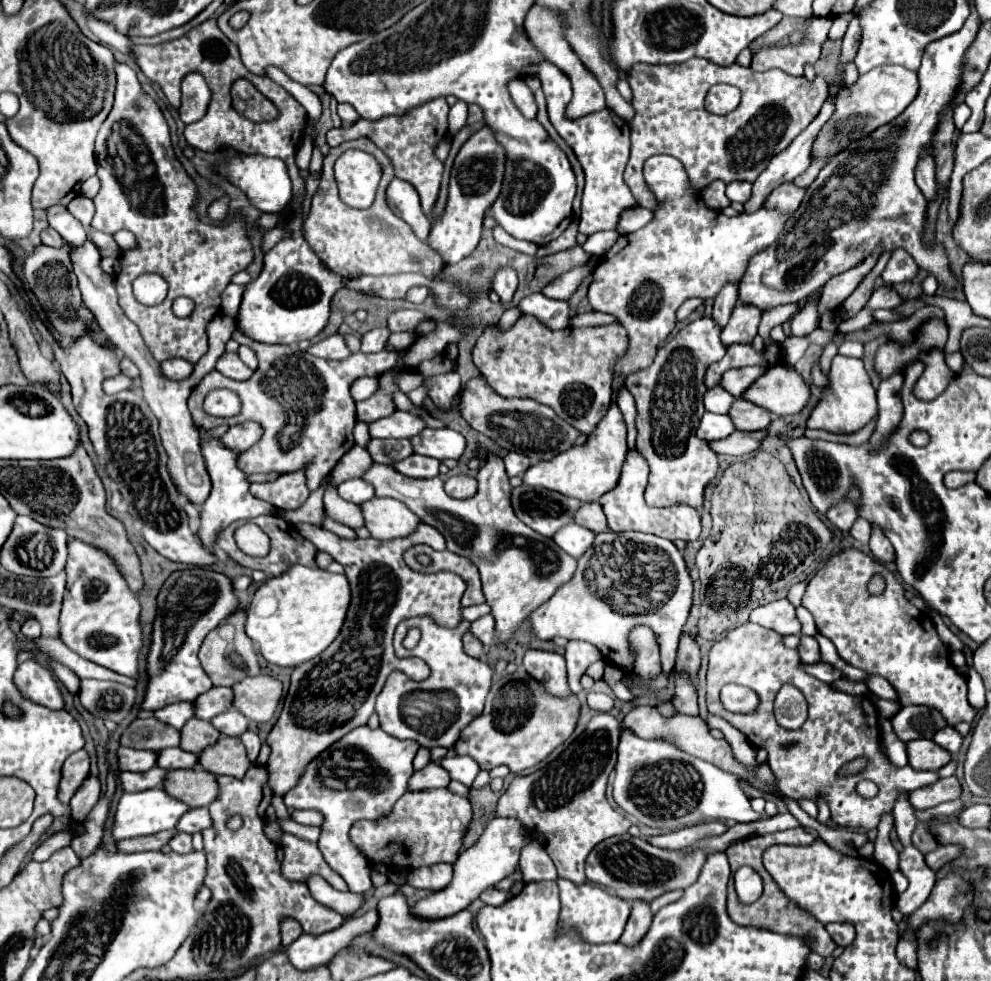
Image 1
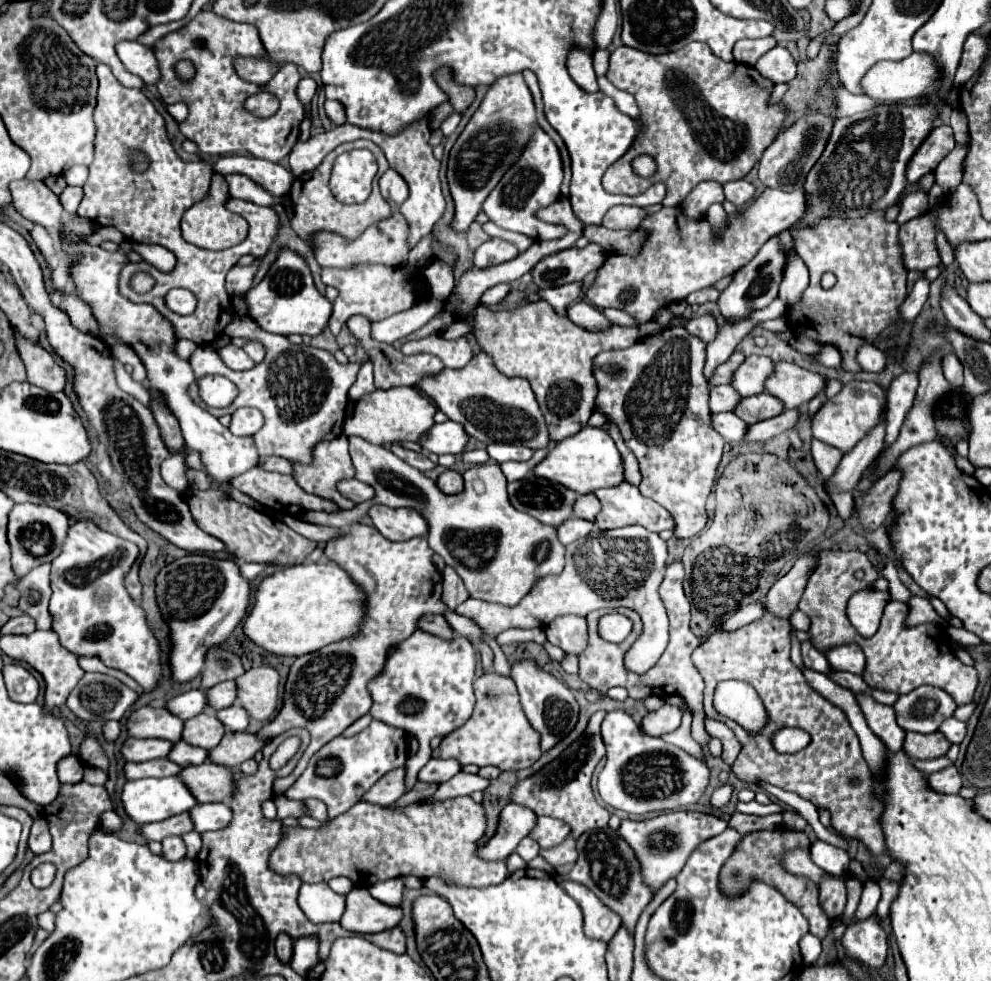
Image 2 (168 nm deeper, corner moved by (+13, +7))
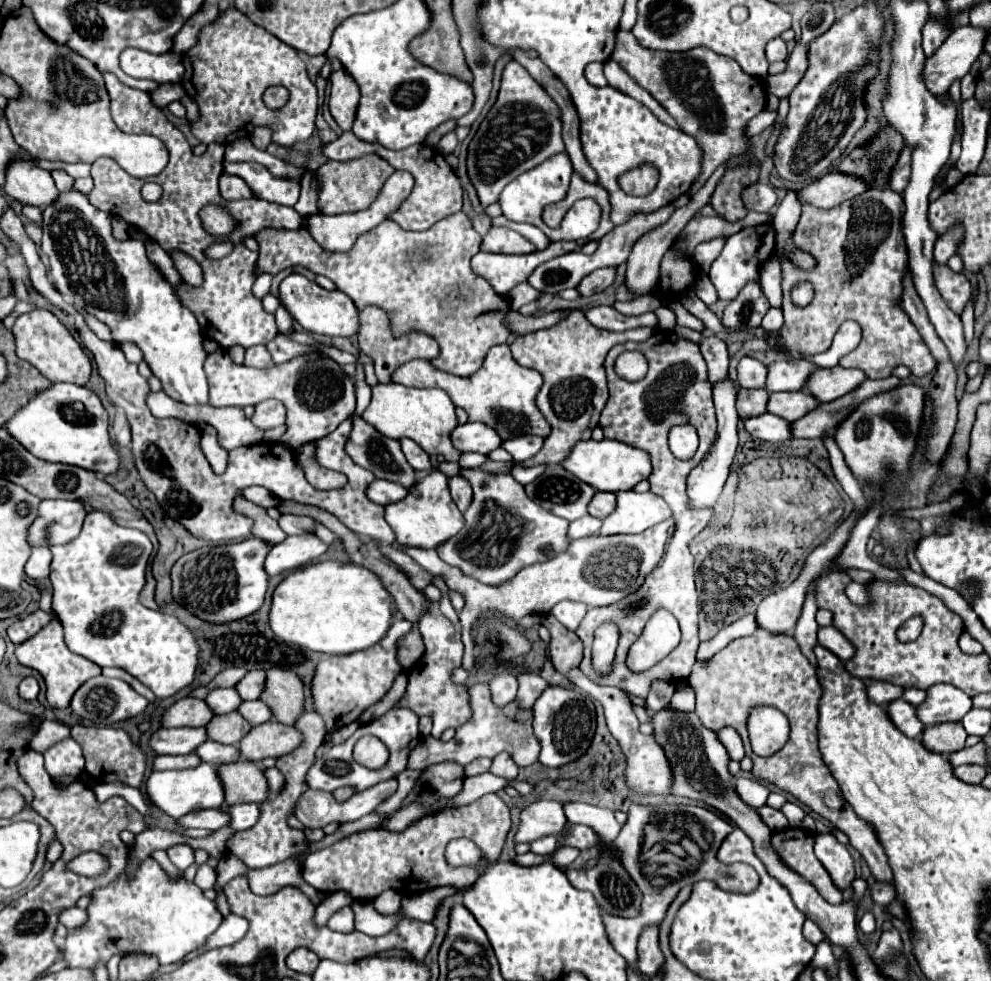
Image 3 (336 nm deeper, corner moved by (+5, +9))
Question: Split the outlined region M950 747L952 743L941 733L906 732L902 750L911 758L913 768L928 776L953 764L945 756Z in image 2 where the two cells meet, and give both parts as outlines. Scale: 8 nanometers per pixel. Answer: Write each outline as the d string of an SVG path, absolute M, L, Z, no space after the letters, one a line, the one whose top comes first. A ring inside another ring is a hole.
M906 732L902 750L911 760L929 760L945 756L952 743L941 733Z
M947 756L937 757L929 760L912 760L913 768L919 770L923 775L931 775L944 767L951 766L952 761L947 759Z

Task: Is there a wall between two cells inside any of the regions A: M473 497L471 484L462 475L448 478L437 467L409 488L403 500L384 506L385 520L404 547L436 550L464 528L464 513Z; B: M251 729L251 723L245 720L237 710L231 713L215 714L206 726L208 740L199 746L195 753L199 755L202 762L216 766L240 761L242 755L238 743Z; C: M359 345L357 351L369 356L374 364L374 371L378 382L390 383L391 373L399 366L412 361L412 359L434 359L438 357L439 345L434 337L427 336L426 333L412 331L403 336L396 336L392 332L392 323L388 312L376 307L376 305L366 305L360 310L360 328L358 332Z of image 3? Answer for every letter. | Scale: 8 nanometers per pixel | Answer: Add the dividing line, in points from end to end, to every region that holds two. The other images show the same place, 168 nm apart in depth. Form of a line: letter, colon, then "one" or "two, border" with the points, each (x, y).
A: two, border (448, 478), (447, 484), (452, 501), (463, 514)
B: two, border (208, 740), (211, 739), (216, 742), (237, 746)
C: one

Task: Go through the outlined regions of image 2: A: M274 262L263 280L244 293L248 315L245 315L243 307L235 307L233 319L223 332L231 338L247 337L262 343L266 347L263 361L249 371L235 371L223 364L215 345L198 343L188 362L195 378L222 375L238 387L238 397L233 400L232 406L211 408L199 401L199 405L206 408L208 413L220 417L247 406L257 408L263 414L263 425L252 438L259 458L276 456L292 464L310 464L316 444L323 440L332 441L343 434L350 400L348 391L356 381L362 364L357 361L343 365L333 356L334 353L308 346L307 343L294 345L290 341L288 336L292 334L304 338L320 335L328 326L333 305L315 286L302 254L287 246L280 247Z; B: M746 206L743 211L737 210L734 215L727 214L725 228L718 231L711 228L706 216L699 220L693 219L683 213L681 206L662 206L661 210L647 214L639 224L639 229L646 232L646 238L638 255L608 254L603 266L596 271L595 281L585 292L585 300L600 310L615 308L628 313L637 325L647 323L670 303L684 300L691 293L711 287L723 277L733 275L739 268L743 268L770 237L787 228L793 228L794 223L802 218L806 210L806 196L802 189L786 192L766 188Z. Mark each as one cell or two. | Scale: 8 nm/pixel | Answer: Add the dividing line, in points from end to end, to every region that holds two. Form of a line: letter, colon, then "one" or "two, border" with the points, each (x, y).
A: two, border (247, 316), (264, 330), (287, 336)
B: one

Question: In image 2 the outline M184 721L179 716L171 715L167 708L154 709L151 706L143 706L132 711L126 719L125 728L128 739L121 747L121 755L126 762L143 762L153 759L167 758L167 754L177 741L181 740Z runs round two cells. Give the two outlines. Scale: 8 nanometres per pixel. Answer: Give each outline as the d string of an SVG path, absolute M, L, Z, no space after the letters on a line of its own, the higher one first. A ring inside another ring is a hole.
M143 706L132 711L126 719L125 728L129 738L163 739L174 744L181 740L183 724L184 721L171 715L167 708Z
M128 738L121 747L121 755L126 762L143 762L153 759L167 758L167 754L174 745L163 739Z

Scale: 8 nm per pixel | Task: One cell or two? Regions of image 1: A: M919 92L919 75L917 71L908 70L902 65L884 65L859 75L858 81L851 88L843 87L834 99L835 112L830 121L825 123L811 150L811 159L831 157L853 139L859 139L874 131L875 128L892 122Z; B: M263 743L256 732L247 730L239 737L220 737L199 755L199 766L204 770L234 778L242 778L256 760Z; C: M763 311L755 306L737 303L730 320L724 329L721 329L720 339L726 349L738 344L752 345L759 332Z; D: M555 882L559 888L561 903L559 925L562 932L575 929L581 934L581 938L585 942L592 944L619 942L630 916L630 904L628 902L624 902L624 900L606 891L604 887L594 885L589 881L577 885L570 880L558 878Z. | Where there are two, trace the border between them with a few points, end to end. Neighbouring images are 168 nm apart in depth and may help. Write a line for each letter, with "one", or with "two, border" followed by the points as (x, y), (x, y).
A: one
B: two, border (239, 737), (239, 740), (245, 747), (248, 759), (253, 764)
C: one
D: one

